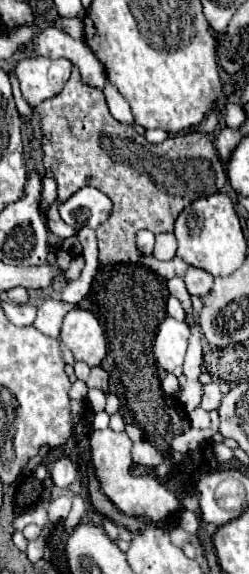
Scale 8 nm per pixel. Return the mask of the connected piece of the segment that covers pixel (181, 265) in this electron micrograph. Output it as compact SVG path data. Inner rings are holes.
M73 71L63 91L57 97L39 103L35 113L43 133L41 149L45 173L49 173L57 183L57 199L47 213L51 233L61 239L76 235L76 229L65 225L61 219L59 205L65 203L69 195L89 185L103 191L115 207L111 217L97 229L101 263L141 263L165 279L175 275L183 277L189 267L187 263L178 256L160 261L152 255L152 261L146 261L147 257L135 247L135 235L141 229L149 229L153 233L173 233L177 215L193 203L199 193L201 197L213 195L217 191L217 183L227 181L211 139L199 131L189 131L185 135L169 135L159 145L149 143L133 127L113 119L103 91L81 85L77 71Z

